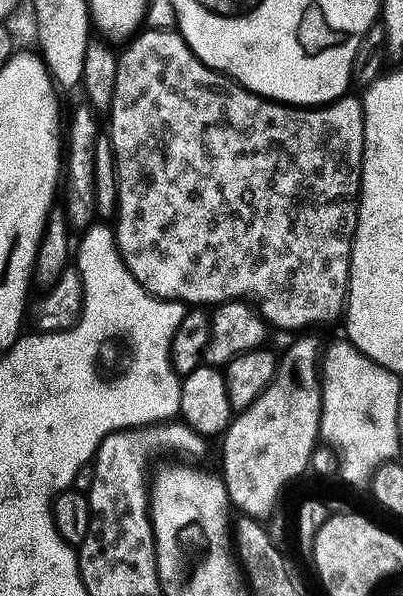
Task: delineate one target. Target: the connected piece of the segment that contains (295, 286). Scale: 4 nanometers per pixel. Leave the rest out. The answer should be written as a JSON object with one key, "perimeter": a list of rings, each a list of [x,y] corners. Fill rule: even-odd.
{"perimeter":[[[146,30],[146,31],[143,31],[143,32],[142,32],[142,33],[141,33],[141,34],[138,34],[138,35],[135,35],[135,36],[134,36],[134,37],[133,37],[133,39],[131,39],[131,40],[130,40],[130,41],[129,41],[129,43],[127,43],[127,44],[126,44],[126,45],[125,45],[125,48],[126,48],[126,53],[124,53],[124,54],[123,54],[123,52],[122,52],[122,53],[121,53],[121,55],[119,55],[119,56],[118,56],[118,70],[119,70],[119,73],[118,73],[118,75],[117,75],[117,76],[116,76],[116,90],[115,90],[115,98],[114,98],[114,101],[113,101],[113,102],[112,102],[112,104],[111,104],[111,108],[110,108],[110,113],[109,113],[109,115],[108,115],[108,121],[110,121],[110,129],[109,129],[109,126],[108,126],[108,135],[109,135],[109,138],[110,138],[110,141],[111,141],[111,142],[112,142],[112,146],[113,146],[113,147],[114,147],[114,153],[115,153],[115,154],[116,154],[116,162],[117,162],[117,163],[118,163],[118,211],[117,211],[117,213],[116,213],[116,221],[117,221],[117,220],[118,220],[118,224],[117,224],[117,223],[116,223],[116,235],[117,235],[117,237],[118,237],[118,249],[119,249],[119,250],[120,250],[120,254],[121,254],[121,255],[122,255],[122,257],[123,257],[123,258],[124,258],[124,262],[125,262],[125,263],[126,263],[126,265],[127,265],[127,266],[128,266],[128,270],[129,270],[129,271],[130,271],[130,272],[131,272],[131,274],[132,274],[132,275],[134,275],[134,277],[135,277],[135,278],[136,278],[136,282],[140,282],[140,286],[141,286],[141,287],[142,287],[142,289],[144,289],[144,291],[146,291],[146,292],[147,292],[147,293],[148,293],[148,294],[149,294],[149,295],[150,295],[150,296],[155,296],[155,298],[157,298],[157,299],[158,299],[158,300],[172,300],[172,301],[175,301],[175,302],[177,302],[177,303],[180,303],[180,304],[185,304],[185,305],[187,305],[187,306],[217,306],[217,305],[219,305],[219,304],[227,304],[227,303],[228,303],[228,302],[236,302],[236,301],[237,301],[237,300],[244,300],[244,301],[246,301],[246,303],[247,303],[247,304],[252,304],[252,305],[254,305],[254,307],[255,307],[255,308],[257,308],[257,310],[258,310],[258,313],[260,313],[260,315],[262,315],[262,317],[263,317],[263,318],[264,318],[264,319],[266,319],[266,322],[267,322],[267,324],[269,324],[269,325],[270,325],[270,327],[271,327],[271,329],[274,329],[274,330],[277,330],[277,331],[278,331],[278,328],[279,328],[279,330],[280,330],[280,331],[282,331],[282,332],[294,332],[294,333],[293,333],[293,334],[306,334],[306,333],[309,333],[309,332],[310,332],[310,331],[311,331],[311,330],[318,330],[318,329],[314,329],[314,328],[322,328],[322,327],[324,327],[324,326],[325,326],[325,324],[334,324],[334,323],[336,323],[336,322],[337,322],[337,320],[338,320],[338,323],[339,323],[339,321],[341,321],[341,320],[342,320],[342,319],[343,319],[343,316],[344,316],[344,313],[345,313],[345,311],[346,311],[346,309],[347,309],[347,307],[348,307],[348,297],[349,297],[349,294],[350,294],[350,259],[351,259],[351,258],[352,258],[352,250],[353,250],[353,249],[354,249],[354,235],[355,235],[355,234],[356,234],[356,230],[357,230],[357,229],[358,229],[358,205],[359,205],[359,203],[360,203],[360,201],[361,201],[361,199],[362,199],[362,163],[363,163],[363,162],[364,162],[364,150],[365,150],[365,149],[366,149],[366,119],[365,119],[365,118],[364,118],[364,110],[363,110],[363,109],[362,109],[362,102],[361,102],[361,99],[359,99],[359,97],[358,97],[358,96],[357,96],[357,95],[356,95],[356,96],[355,96],[355,97],[354,97],[354,94],[347,94],[347,95],[345,95],[345,96],[343,96],[343,97],[342,97],[342,99],[341,99],[341,100],[338,100],[338,101],[336,101],[336,103],[335,103],[335,104],[324,104],[324,105],[322,105],[322,107],[321,107],[321,108],[295,108],[295,107],[294,107],[294,105],[293,105],[293,104],[280,104],[280,103],[278,103],[278,101],[277,101],[277,100],[268,100],[268,99],[266,99],[266,97],[265,97],[265,96],[258,96],[258,95],[256,95],[256,94],[255,94],[255,93],[254,93],[254,92],[249,92],[249,91],[248,91],[248,90],[247,90],[247,89],[246,89],[246,87],[244,87],[244,85],[242,85],[242,84],[238,84],[238,83],[236,83],[236,82],[235,82],[235,80],[232,80],[232,79],[230,79],[230,77],[228,77],[228,76],[223,76],[223,75],[222,75],[222,73],[220,73],[220,72],[214,72],[214,71],[213,71],[213,70],[211,70],[211,68],[209,68],[209,67],[208,67],[208,65],[207,65],[207,64],[205,64],[205,63],[204,63],[204,62],[200,62],[200,58],[199,58],[199,57],[198,57],[198,56],[197,56],[197,54],[195,54],[195,53],[194,53],[194,51],[192,51],[192,49],[191,49],[191,48],[190,48],[190,47],[189,47],[189,46],[188,46],[188,42],[187,42],[187,41],[186,41],[186,40],[185,40],[185,38],[184,38],[184,37],[182,37],[182,34],[181,34],[181,32],[179,32],[179,31],[177,31],[177,30],[171,30],[171,31],[168,31],[168,32],[155,32],[155,31],[153,31],[153,30]]]}

